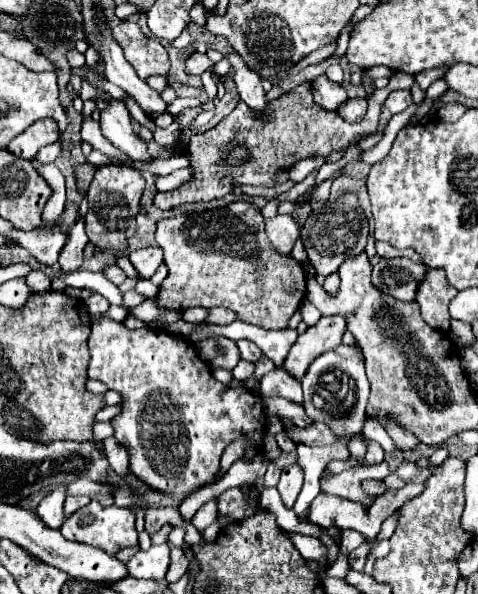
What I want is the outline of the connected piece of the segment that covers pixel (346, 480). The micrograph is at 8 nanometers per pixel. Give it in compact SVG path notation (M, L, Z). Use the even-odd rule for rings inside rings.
M386 462L376 464L376 466L362 466L362 468L354 468L354 470L344 470L342 474L324 478L322 480L322 492L348 498L348 500L368 508L368 506L372 506L372 502L376 498L362 490L362 480L366 480L366 478L386 478L388 474L390 474L390 470L388 470Z

